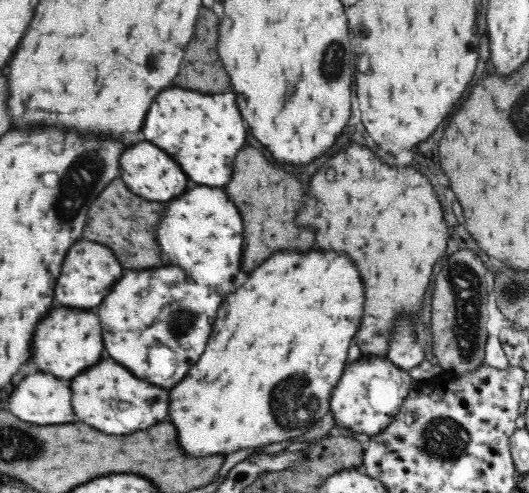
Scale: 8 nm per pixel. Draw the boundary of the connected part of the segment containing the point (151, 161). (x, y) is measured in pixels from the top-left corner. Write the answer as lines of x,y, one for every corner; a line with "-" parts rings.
149,141
137,143
133,149
127,149
121,155
121,177
135,195
147,201
171,201
185,193
189,185
189,179
183,169
165,151
161,151

